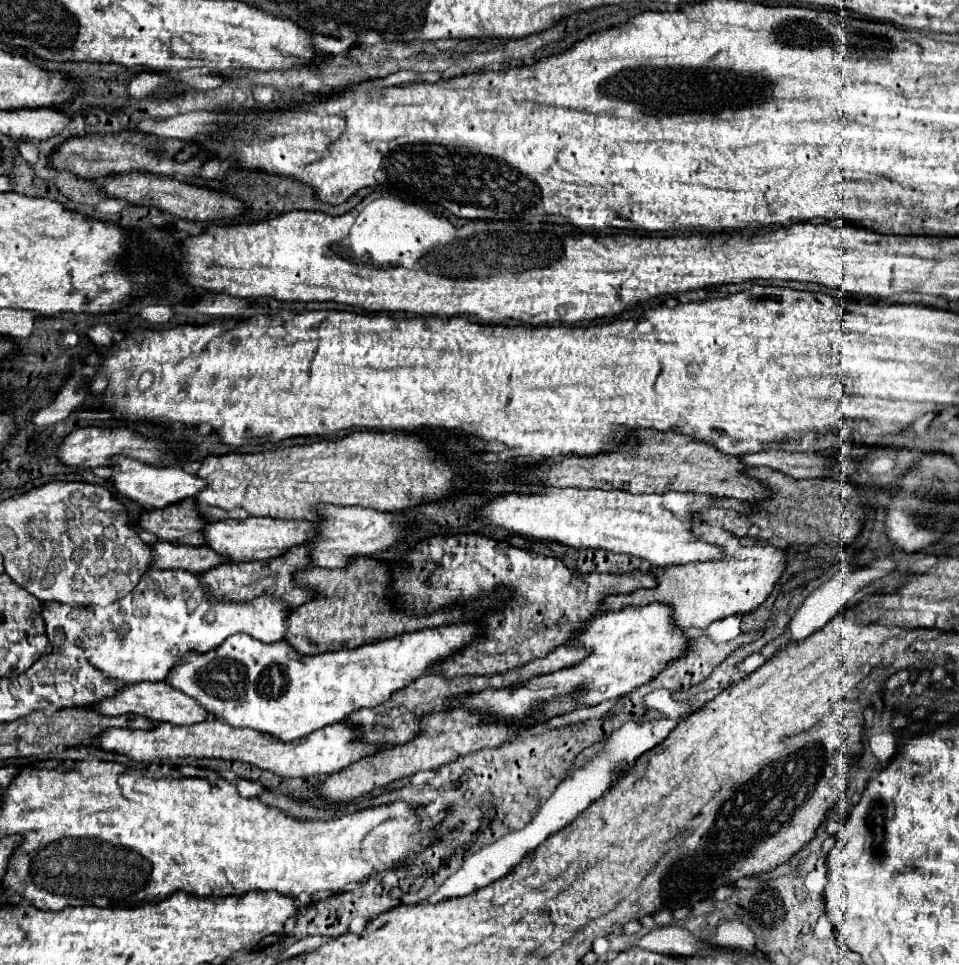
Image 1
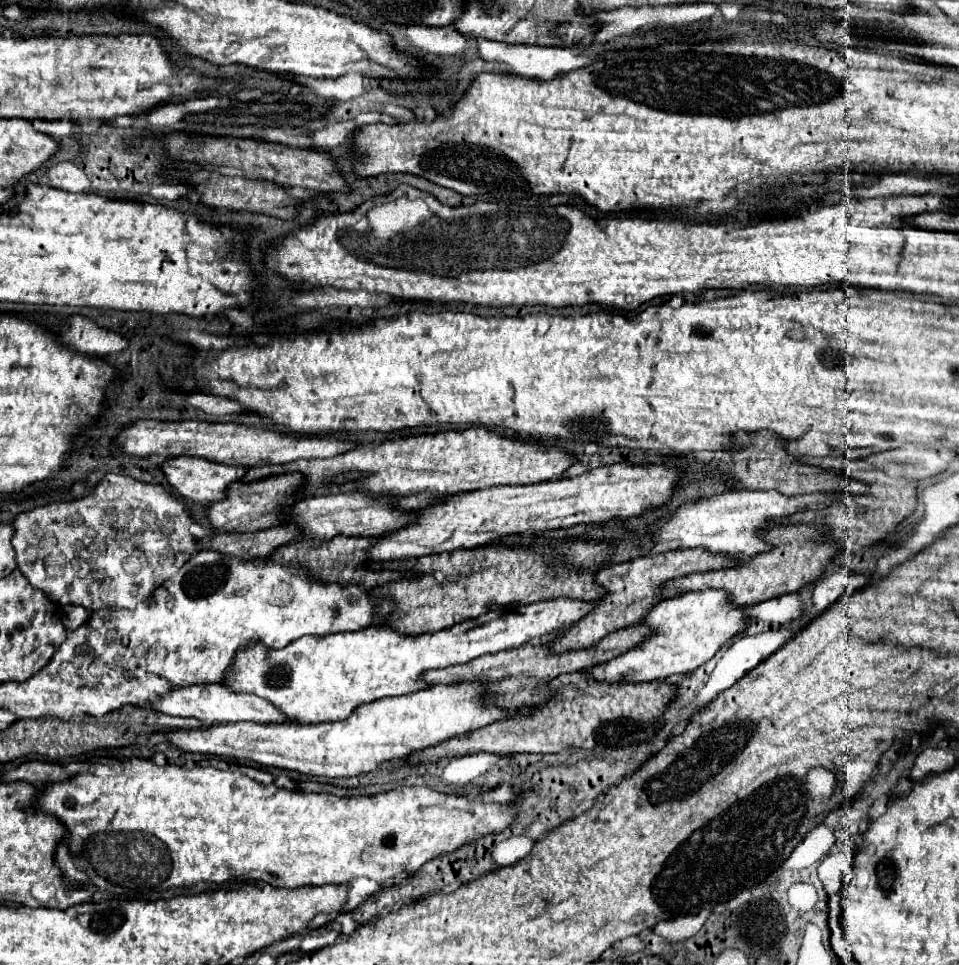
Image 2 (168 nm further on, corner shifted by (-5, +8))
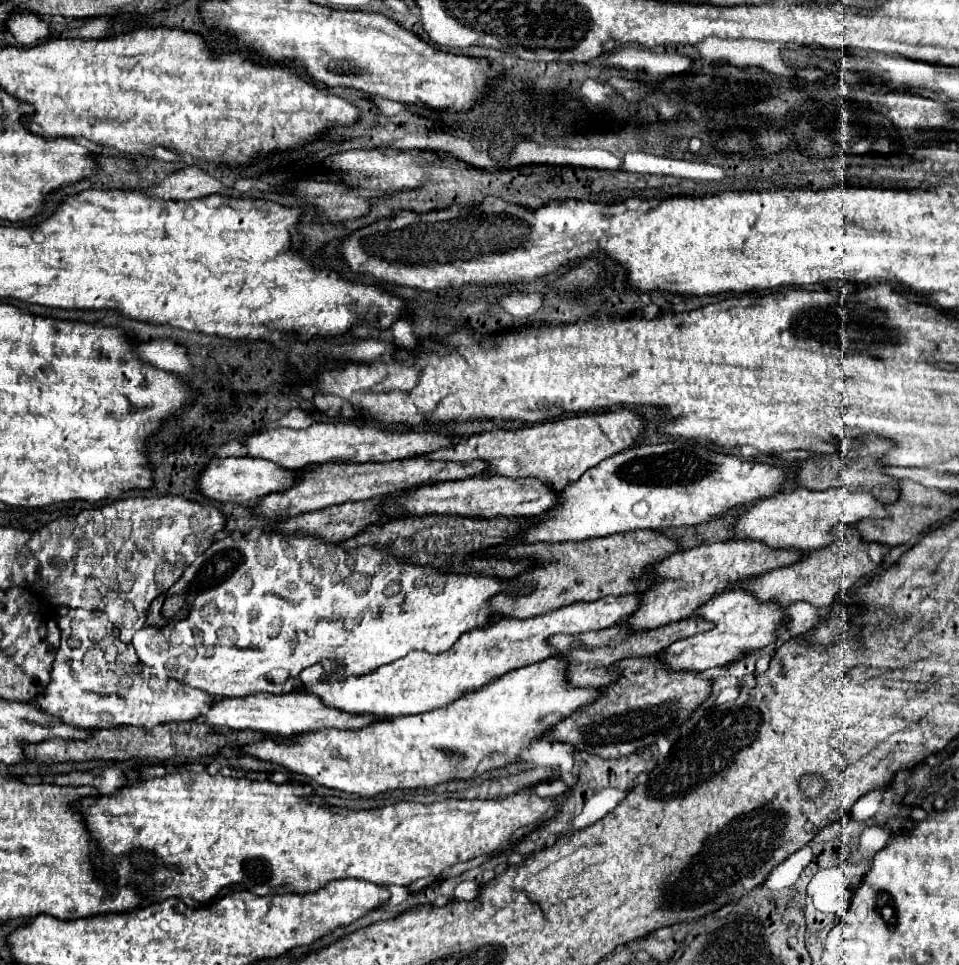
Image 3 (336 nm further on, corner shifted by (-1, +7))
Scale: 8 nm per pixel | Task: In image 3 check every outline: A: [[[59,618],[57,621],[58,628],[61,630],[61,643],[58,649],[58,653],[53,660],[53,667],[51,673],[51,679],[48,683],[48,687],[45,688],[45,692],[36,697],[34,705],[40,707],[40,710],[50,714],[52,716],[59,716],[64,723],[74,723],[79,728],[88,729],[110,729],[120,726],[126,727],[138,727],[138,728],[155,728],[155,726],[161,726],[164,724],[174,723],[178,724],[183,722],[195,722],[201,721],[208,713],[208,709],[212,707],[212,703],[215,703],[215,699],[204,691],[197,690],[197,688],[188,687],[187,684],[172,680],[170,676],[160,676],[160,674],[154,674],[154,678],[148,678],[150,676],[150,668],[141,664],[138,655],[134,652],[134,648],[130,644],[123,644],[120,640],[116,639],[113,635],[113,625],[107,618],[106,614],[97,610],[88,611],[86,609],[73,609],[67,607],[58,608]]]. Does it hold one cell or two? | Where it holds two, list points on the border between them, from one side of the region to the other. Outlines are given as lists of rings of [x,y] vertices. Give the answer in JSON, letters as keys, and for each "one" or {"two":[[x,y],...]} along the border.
{"A":"one"}

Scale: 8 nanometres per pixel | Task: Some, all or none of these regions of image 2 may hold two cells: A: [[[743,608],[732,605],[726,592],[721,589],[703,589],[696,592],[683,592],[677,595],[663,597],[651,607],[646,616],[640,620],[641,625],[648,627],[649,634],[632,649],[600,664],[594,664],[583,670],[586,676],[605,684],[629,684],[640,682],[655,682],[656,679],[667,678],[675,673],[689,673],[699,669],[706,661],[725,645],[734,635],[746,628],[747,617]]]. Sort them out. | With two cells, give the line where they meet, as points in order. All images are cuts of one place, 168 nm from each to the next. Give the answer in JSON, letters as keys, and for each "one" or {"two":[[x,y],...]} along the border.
{"A":"one"}

